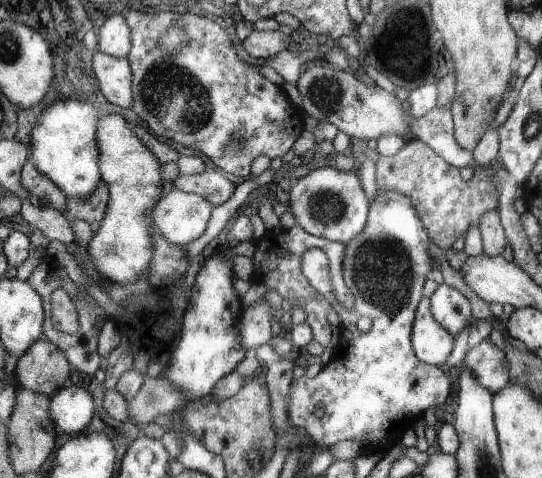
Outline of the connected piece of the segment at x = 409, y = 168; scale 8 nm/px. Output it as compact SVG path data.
M421 139L406 141L400 150L391 155L375 155L375 182L378 188L394 189L407 194L419 211L433 242L441 249L450 249L457 240L464 239L472 224L479 228L482 217L500 208L500 191L494 180L499 164L491 160L489 165L478 167L470 180L460 176L457 166L446 162Z

